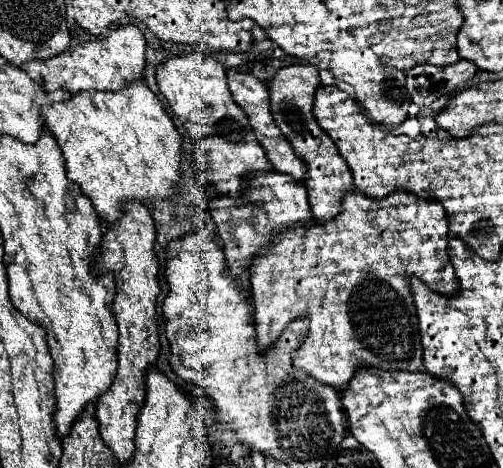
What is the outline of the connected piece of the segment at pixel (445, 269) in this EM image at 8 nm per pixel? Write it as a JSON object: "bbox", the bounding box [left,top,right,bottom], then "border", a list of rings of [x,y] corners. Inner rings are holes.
{"bbox":[252,191,458,389],"border":[[[350,191],[344,201],[342,201],[342,211],[336,215],[332,221],[324,225],[312,225],[310,229],[300,227],[300,229],[286,229],[282,231],[274,243],[256,255],[254,265],[252,265],[252,301],[254,301],[254,321],[256,321],[256,341],[260,351],[268,349],[272,343],[276,343],[282,335],[282,331],[288,327],[288,319],[308,319],[310,329],[306,335],[306,343],[294,353],[294,367],[304,369],[310,377],[324,385],[332,385],[334,389],[346,389],[352,375],[358,373],[358,367],[368,367],[368,369],[388,369],[388,371],[412,371],[418,373],[422,369],[422,345],[420,345],[420,331],[418,331],[418,319],[416,319],[416,309],[412,303],[412,293],[410,293],[410,279],[418,277],[424,281],[432,291],[448,297],[458,295],[458,277],[454,275],[454,267],[448,257],[448,241],[450,241],[450,231],[448,231],[448,219],[444,209],[436,201],[426,201],[418,199],[414,195],[408,195],[406,191],[394,191],[382,201],[372,201],[364,197],[358,191]]]}

